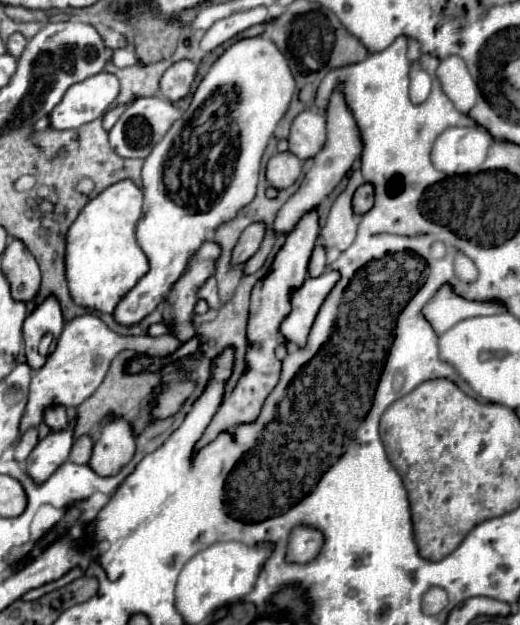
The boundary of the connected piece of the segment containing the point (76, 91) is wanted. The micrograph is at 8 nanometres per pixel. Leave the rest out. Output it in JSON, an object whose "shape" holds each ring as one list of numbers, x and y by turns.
{"shape":[[105,71,71,85,63,101,51,113,51,127,75,129,101,117,119,95,119,89,119,79]]}

